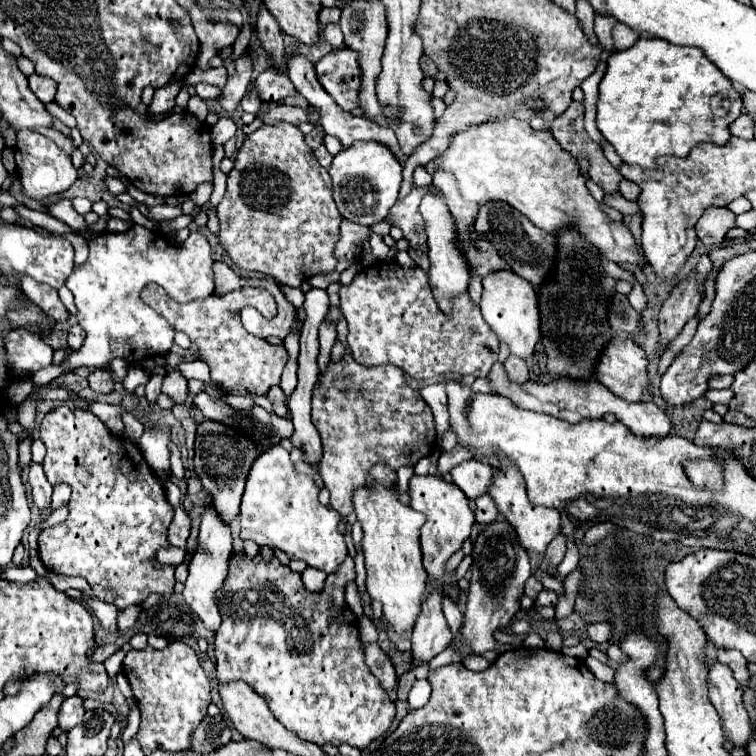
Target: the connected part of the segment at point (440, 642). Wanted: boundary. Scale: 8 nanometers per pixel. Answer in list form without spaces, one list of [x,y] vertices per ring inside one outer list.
[[[434,589],[422,603],[420,617],[412,633],[412,653],[416,665],[430,661],[434,655],[442,653],[452,643],[452,633],[448,631],[442,613],[442,597],[444,591]]]

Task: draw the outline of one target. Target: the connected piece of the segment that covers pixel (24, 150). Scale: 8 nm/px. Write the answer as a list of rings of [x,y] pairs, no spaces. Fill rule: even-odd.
[[[16,131],[16,139],[18,139],[14,147],[16,171],[18,171],[18,177],[28,197],[44,199],[54,193],[62,193],[78,179],[78,171],[74,169],[70,155],[66,155],[52,139],[36,131]]]

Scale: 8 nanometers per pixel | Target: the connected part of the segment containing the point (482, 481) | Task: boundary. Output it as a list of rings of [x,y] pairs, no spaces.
[[[470,459],[460,465],[456,465],[452,471],[452,481],[458,485],[468,499],[476,499],[478,495],[488,493],[494,467],[488,463],[480,463],[480,459]]]

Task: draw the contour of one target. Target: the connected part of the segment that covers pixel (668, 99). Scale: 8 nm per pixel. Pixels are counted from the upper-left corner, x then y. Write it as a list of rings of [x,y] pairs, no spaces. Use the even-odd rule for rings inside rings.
[[[658,37],[638,39],[632,47],[624,51],[614,51],[608,57],[608,69],[600,81],[598,95],[598,115],[596,123],[606,141],[610,141],[616,153],[628,165],[640,165],[644,169],[656,167],[654,159],[662,155],[686,157],[692,147],[698,143],[716,143],[724,145],[730,139],[728,125],[742,113],[742,97],[734,91],[732,83],[716,69],[714,63],[706,59],[700,49],[694,47],[676,47]],[[717,97],[730,101],[730,113],[726,117],[716,117],[710,109],[710,101]]]

